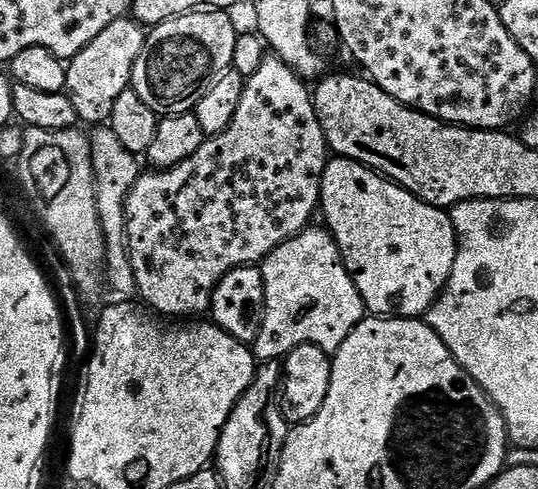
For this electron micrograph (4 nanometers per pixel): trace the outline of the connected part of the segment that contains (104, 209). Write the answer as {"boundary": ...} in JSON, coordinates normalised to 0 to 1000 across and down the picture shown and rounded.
{"boundary":[[[177,256],[167,262],[169,327],[177,356],[177,401],[184,450],[191,462],[191,483],[199,495],[199,560],[203,587],[216,595],[216,605],[243,607],[253,601],[251,569],[243,548],[243,521],[236,515],[236,405],[247,378],[262,356],[260,319],[240,313],[232,297],[210,272],[203,256]]]}

